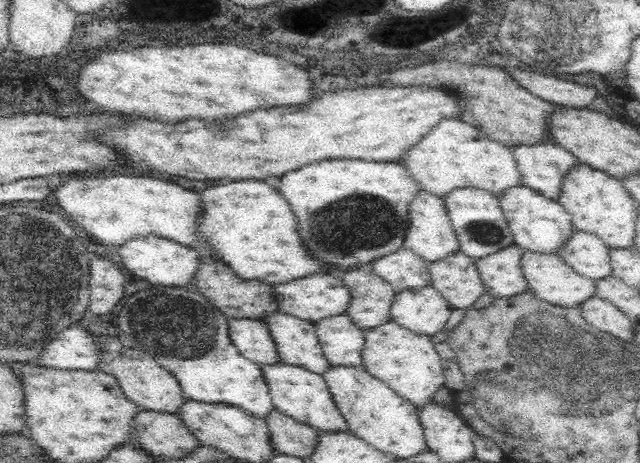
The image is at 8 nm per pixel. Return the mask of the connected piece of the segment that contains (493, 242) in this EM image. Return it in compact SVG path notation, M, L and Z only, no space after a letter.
M461 187L445 193L441 199L445 204L460 251L465 253L465 256L473 259L488 257L514 244L512 232L501 211L501 206L490 191Z

